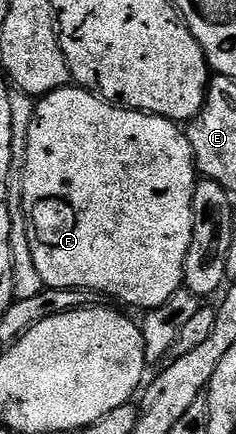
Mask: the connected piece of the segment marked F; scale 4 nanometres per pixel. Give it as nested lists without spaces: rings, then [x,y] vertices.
[[[67,84],[35,101],[26,141],[26,175],[22,179],[22,207],[28,228],[28,244],[32,248],[32,261],[36,263],[36,272],[40,272],[43,287],[52,290],[95,290],[107,299],[119,298],[123,307],[135,306],[139,312],[160,308],[160,304],[164,304],[164,300],[168,300],[172,292],[183,289],[186,280],[184,264],[194,231],[192,192],[196,181],[196,167],[192,144],[179,123],[169,122],[167,118],[155,114],[146,114],[143,110],[128,110],[125,106],[116,106],[77,84]]]

